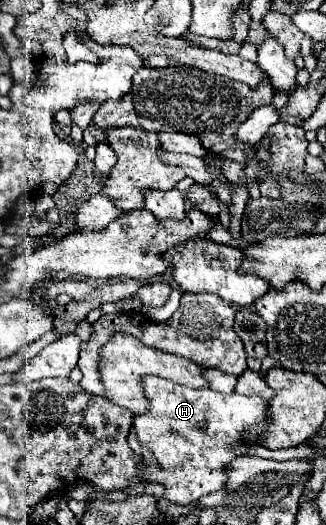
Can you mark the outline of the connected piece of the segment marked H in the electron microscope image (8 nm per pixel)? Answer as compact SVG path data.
M146 376L142 388L150 406L144 414L134 416L128 434L128 444L142 464L136 476L162 484L164 498L180 506L190 506L200 496L224 488L224 466L232 460L232 451L237 452L236 457L247 455L244 440L248 432L254 426L264 432L268 426L266 402L256 396L220 394L210 388L194 390L158 376Z

